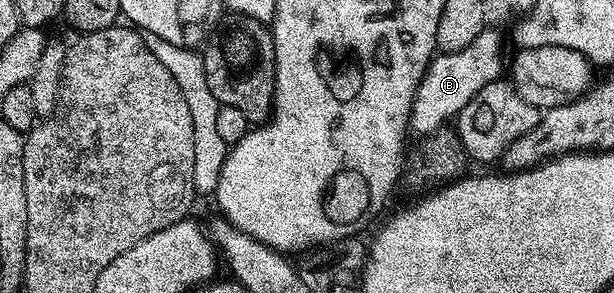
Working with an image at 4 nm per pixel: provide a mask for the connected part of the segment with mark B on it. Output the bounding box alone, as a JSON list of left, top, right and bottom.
[409,27,503,136]

